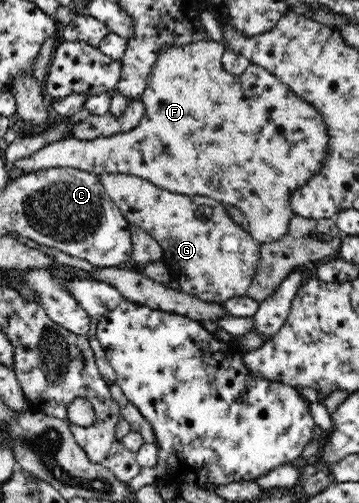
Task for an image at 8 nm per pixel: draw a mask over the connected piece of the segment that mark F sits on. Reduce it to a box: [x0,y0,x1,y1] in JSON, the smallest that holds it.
[16,40,331,243]

